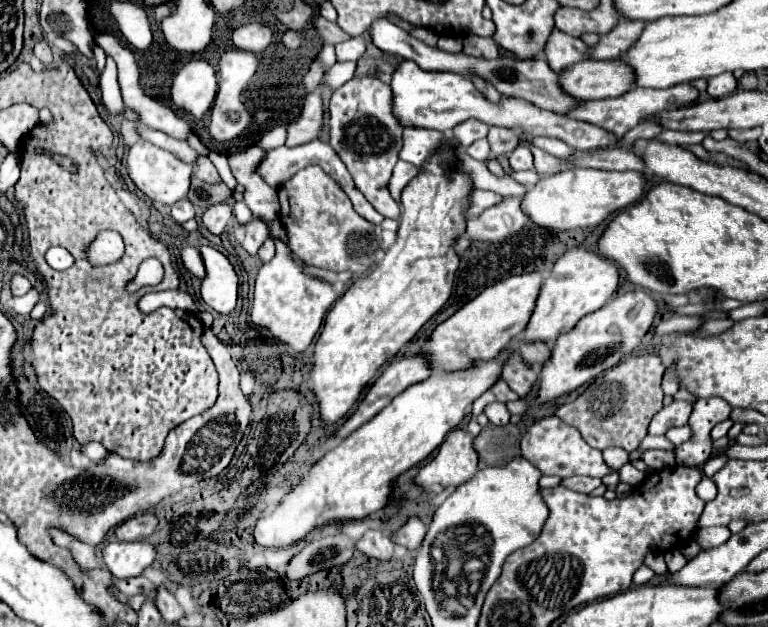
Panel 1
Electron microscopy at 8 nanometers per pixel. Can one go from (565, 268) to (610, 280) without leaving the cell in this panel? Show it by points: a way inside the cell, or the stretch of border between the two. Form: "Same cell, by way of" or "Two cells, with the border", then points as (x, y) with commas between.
Same cell, by way of (581, 281)

